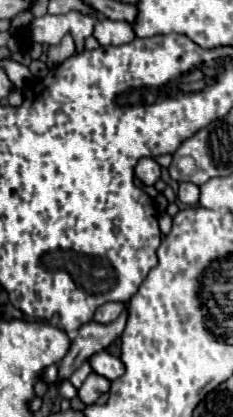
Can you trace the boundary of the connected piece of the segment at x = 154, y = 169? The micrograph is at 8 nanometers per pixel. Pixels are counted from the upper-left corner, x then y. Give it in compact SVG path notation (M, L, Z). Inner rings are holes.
M141 158L135 166L135 176L145 184L145 186L153 186L159 176L161 176L161 168L153 158Z

